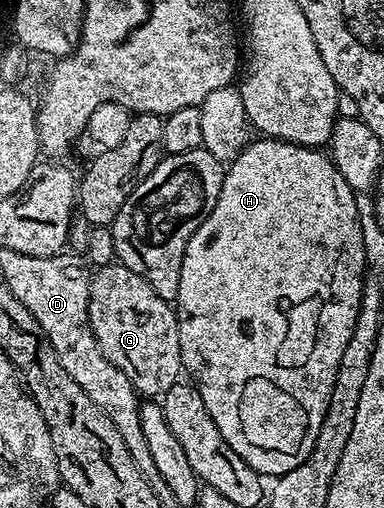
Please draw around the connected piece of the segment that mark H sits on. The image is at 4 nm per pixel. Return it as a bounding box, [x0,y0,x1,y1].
[175,136,367,476]

